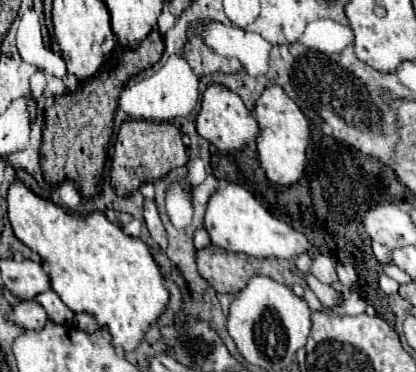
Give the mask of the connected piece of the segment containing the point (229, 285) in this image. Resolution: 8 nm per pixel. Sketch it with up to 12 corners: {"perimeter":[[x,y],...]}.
{"perimeter":[[215,245],[197,267],[217,293],[239,293],[251,275],[307,287],[287,261],[257,259]]}

